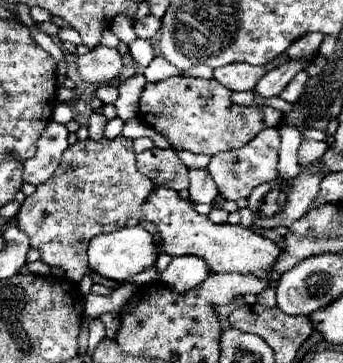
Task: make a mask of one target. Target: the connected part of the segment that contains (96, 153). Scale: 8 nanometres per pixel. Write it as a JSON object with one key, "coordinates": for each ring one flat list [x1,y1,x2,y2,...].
{"coordinates":[[117,136,113,140,103,138,101,142,85,140,69,146,63,152,61,166,57,172,49,178,49,182,43,182,37,186,37,192,21,204,21,210,17,214,17,226,29,236,31,246,41,250,41,260,49,266,59,266,65,270,67,278,73,282,79,282,87,268,87,246,91,238,97,234,113,232,115,228,125,226,125,220,137,218,137,220,149,220,157,224,163,250,171,256,199,256,207,262,211,272,237,272,237,274,253,274,261,280,267,280,271,268,275,266,279,258,279,246,271,242,269,238,231,224,213,224,207,216,201,216,195,212,193,202,183,200,177,192,155,186,151,180,147,180,135,166,135,152,133,152,133,140]]}

